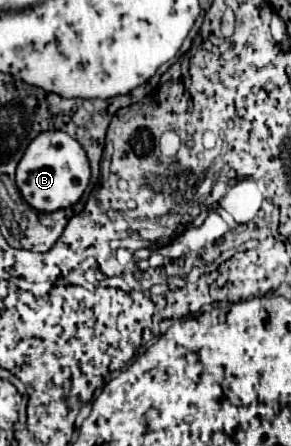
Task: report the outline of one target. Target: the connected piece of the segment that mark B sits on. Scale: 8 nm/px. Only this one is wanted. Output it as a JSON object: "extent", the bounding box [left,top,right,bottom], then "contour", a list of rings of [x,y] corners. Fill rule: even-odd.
{"extent":[16,131,90,213],"contour":[[[44,131],[26,149],[16,167],[16,187],[22,199],[36,211],[52,213],[72,207],[84,193],[90,179],[90,165],[82,145],[64,131]]]}

